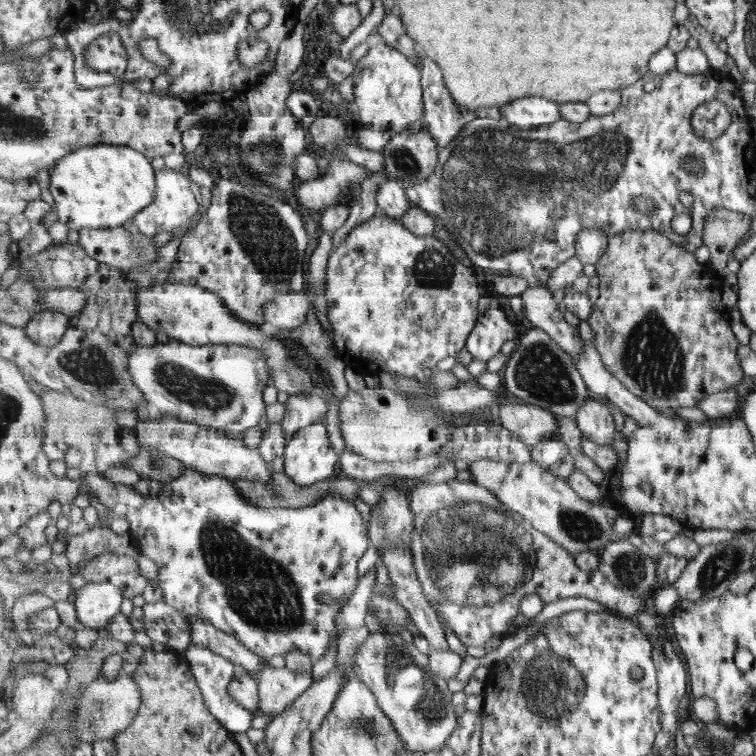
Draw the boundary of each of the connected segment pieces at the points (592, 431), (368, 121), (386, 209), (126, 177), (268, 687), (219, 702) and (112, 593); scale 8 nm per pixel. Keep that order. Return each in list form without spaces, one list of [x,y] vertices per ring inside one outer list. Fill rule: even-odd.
[[[590,399],[579,408],[575,419],[585,436],[593,442],[603,445],[613,444],[617,426],[615,426],[615,416],[607,405]]]
[[[381,41],[369,49],[353,74],[353,94],[358,123],[389,130],[393,136],[409,130],[409,126],[425,116],[422,69],[398,48]]]
[[[388,180],[379,185],[376,201],[381,211],[397,220],[413,207],[404,186],[399,181]]]
[[[123,145],[83,147],[62,158],[50,171],[50,192],[60,222],[80,232],[84,228],[121,227],[157,196],[156,171],[151,159]]]
[[[272,664],[265,665],[258,672],[256,678],[260,690],[260,710],[258,713],[271,716],[267,727],[278,714],[281,714],[313,685],[311,670],[295,672],[287,666],[274,668]]]
[[[191,644],[190,647],[182,652],[185,654],[186,659],[190,661],[192,671],[195,678],[198,680],[198,685],[202,688],[202,693],[206,697],[207,706],[210,711],[222,722],[227,729],[230,729],[233,734],[245,733],[251,728],[251,720],[254,715],[252,711],[245,710],[241,704],[237,704],[237,701],[231,697],[229,693],[229,684],[237,676],[237,670],[239,666],[233,664],[227,658],[215,654],[208,648],[201,648]]]
[[[88,582],[86,585],[75,590],[74,603],[79,620],[84,626],[89,626],[93,629],[105,629],[112,621],[112,618],[121,612],[121,604],[123,604],[123,600],[125,600],[123,591],[112,582]]]

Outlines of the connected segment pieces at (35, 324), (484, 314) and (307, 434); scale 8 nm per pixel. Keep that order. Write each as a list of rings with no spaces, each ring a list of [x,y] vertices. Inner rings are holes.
[[[41,310],[28,316],[23,330],[37,345],[53,347],[66,335],[70,328],[70,320],[71,318],[65,313]]]
[[[483,298],[479,308],[479,324],[475,326],[475,332],[469,334],[465,348],[471,352],[475,360],[488,363],[502,351],[506,342],[517,336],[517,330],[507,320],[507,314],[501,310],[499,300]]]
[[[323,421],[299,429],[284,458],[284,472],[295,484],[311,486],[338,476],[340,456],[331,448]]]

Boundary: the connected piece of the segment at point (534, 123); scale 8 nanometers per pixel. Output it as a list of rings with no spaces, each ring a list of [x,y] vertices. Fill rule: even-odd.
[[[545,98],[515,100],[500,110],[502,118],[519,128],[539,128],[562,119],[560,103]]]

